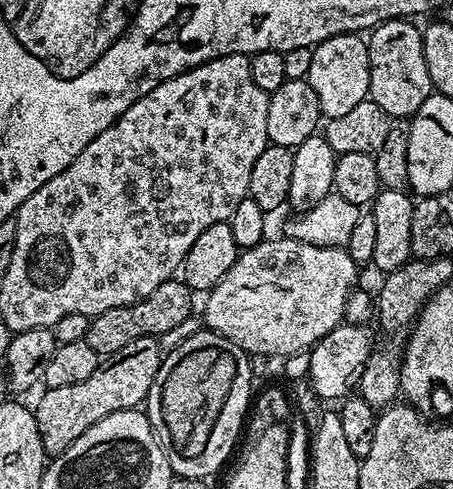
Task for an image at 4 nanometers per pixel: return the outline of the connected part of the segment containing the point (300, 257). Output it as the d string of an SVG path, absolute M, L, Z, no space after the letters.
M269 237L250 249L237 253L236 263L222 276L213 290L207 291L202 322L207 329L238 344L245 354L287 356L311 351L316 343L344 322L344 309L353 294L358 264L350 260L347 249L338 246L315 246L297 238Z

